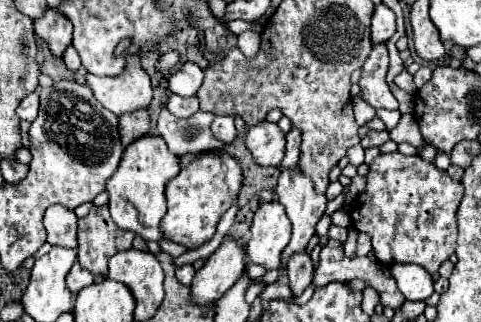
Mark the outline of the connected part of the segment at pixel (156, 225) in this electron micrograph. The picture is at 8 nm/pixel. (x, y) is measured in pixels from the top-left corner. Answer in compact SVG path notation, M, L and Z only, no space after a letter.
M146 134L124 148L122 160L118 170L108 178L106 192L108 192L108 206L110 216L118 228L130 230L144 240L160 240L164 238L160 232L160 220L166 214L166 198L164 188L170 178L180 172L178 156L174 156L166 142L160 136Z

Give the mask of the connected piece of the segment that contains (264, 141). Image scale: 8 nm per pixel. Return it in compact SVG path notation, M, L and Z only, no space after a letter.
M272 122L250 126L244 136L248 150L260 166L280 166L286 152L286 134Z

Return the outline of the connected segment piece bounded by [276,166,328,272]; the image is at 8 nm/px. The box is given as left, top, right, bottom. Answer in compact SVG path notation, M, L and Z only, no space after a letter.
M294 166L294 168L290 168L290 170L282 170L282 172L280 172L276 194L278 194L280 204L286 208L286 214L288 214L288 218L290 218L290 222L292 222L292 238L290 238L288 248L284 250L284 260L282 260L282 266L280 266L280 270L286 272L286 258L290 258L290 254L294 254L294 252L306 250L310 238L312 238L314 232L316 232L316 222L322 218L328 200L326 200L324 194L318 194L318 192L314 190L314 184L310 182L308 176L304 176L304 172L300 170L300 166Z

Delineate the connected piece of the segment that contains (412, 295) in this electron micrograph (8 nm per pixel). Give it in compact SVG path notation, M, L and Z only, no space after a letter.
M392 264L390 274L406 300L426 300L434 292L432 276L418 264Z

